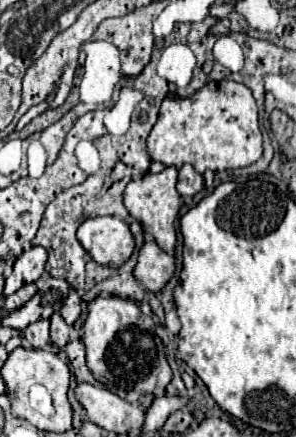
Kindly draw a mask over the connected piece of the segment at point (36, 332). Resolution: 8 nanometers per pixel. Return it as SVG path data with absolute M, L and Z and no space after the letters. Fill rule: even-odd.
M49 319L31 323L31 325L23 331L23 337L25 337L25 339L31 343L31 347L35 347L35 349L45 349L45 347L49 347Z

